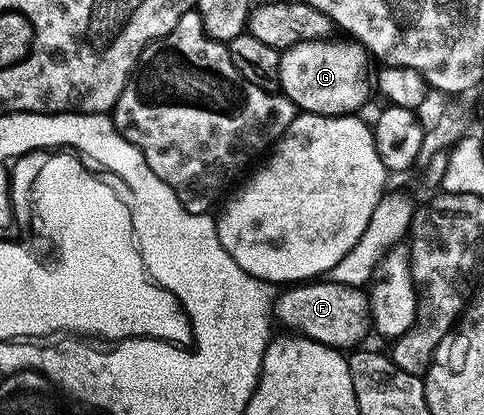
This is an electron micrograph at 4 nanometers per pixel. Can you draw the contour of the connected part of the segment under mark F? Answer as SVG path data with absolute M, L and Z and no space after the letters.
M304 281L291 285L278 296L273 308L276 320L284 323L284 328L300 335L306 335L314 343L323 343L336 349L355 349L372 330L371 304L366 290L347 284L333 284L324 281Z

